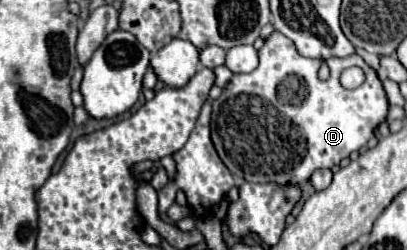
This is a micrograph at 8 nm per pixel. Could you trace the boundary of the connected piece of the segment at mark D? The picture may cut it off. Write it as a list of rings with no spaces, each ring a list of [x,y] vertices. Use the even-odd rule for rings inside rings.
[[[273,32],[259,50],[259,66],[251,74],[233,74],[221,96],[213,102],[211,140],[223,164],[233,172],[235,178],[245,182],[273,182],[279,186],[303,184],[315,170],[333,168],[343,158],[349,158],[351,152],[367,146],[375,134],[375,128],[387,118],[389,102],[383,84],[379,82],[375,70],[365,64],[359,54],[329,58],[325,64],[331,68],[331,78],[319,80],[317,72],[321,60],[301,56],[287,36]],[[349,66],[359,66],[365,70],[365,82],[355,90],[347,90],[339,82],[341,72]]]

